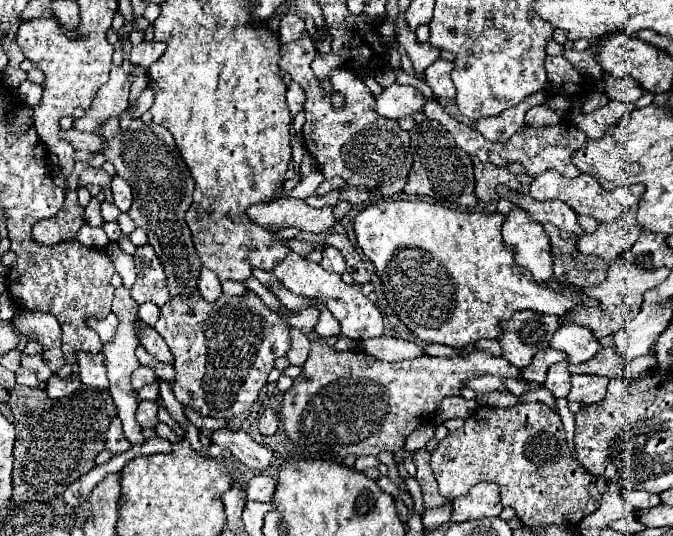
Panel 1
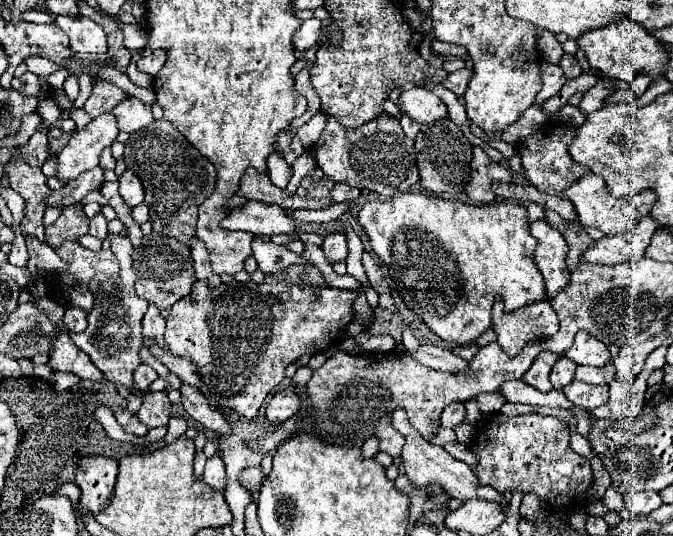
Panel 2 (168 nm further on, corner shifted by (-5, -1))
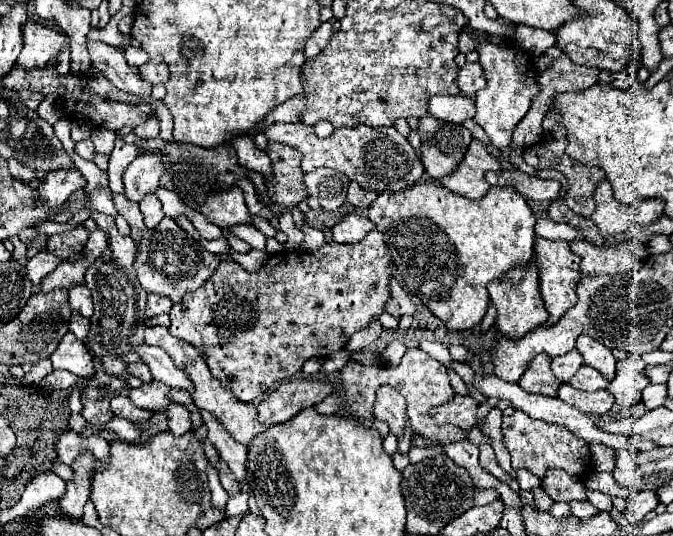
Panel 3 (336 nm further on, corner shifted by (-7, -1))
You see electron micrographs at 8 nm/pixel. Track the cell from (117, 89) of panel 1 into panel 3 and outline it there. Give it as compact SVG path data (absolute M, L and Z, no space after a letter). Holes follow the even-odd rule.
M75 167L49 171L43 185L39 187L39 199L43 197L47 201L47 205L57 207L57 205L65 203L73 191L79 191L85 187L87 187L87 179Z

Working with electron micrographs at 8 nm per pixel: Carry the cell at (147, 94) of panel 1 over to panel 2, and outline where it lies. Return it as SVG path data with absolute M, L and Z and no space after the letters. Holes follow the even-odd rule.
M129 97L125 103L119 103L111 113L117 119L119 131L127 131L127 133L139 131L153 123L151 105L145 105L143 101L135 99L135 97Z

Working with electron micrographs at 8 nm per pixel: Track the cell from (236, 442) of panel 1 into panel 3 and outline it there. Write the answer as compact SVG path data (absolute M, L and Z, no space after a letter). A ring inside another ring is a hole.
M141 343L139 347L135 347L135 353L139 353L143 363L149 365L153 379L157 379L173 389L183 389L189 395L195 393L195 387L193 387L191 379L187 377L187 373L181 371L179 367L175 367L175 363L169 359L169 355L163 349L149 347L149 345Z

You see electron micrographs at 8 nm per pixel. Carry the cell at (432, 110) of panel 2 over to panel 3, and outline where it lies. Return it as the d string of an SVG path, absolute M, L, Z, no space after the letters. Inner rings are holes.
M433 95L429 99L429 113L435 119L463 123L465 119L471 119L475 115L475 103L473 99L463 95Z

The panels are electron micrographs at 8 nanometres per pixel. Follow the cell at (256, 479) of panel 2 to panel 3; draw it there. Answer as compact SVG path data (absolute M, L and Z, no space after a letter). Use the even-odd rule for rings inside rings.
M201 411L203 421L209 429L207 439L215 445L215 449L219 451L221 459L227 461L231 473L235 475L235 479L239 481L239 485L247 485L247 447L243 447L241 443L233 443L233 439L223 431L221 423L217 419L211 417L211 413Z

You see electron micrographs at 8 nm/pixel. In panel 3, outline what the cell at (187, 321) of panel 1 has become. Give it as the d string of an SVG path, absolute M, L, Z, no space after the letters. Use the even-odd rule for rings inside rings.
M379 231L367 233L365 239L357 243L327 243L315 253L283 249L269 257L259 273L249 273L235 261L221 261L217 271L203 287L199 287L199 291L183 295L183 301L173 305L169 313L169 333L201 351L215 379L231 389L241 403L251 403L257 397L261 399L281 381L299 373L307 359L327 359L331 353L345 349L347 339L355 331L367 327L367 323L383 311L385 301L389 299L389 277L391 257Z

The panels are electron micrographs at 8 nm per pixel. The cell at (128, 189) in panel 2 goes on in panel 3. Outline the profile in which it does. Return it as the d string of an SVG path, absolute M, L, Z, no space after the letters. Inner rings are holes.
M151 153L151 155L139 155L125 171L123 183L125 183L125 197L129 201L139 203L145 195L155 193L159 187L159 179L163 175L163 155Z

